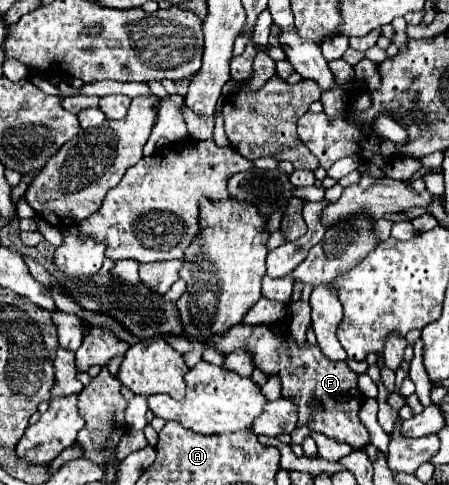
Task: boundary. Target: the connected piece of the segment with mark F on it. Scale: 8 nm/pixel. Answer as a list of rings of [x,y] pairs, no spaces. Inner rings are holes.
[[[243,322],[231,326],[225,334],[211,334],[205,342],[223,354],[231,354],[239,348],[245,348],[251,354],[255,368],[259,368],[267,378],[279,376],[281,398],[289,398],[297,404],[297,428],[307,426],[329,438],[349,444],[353,450],[363,450],[367,444],[371,444],[371,436],[359,420],[363,394],[357,386],[357,374],[345,362],[329,360],[319,350],[319,346],[299,346],[291,334],[277,336],[271,324],[247,326]],[[311,404],[315,404],[315,408],[311,408]]]

